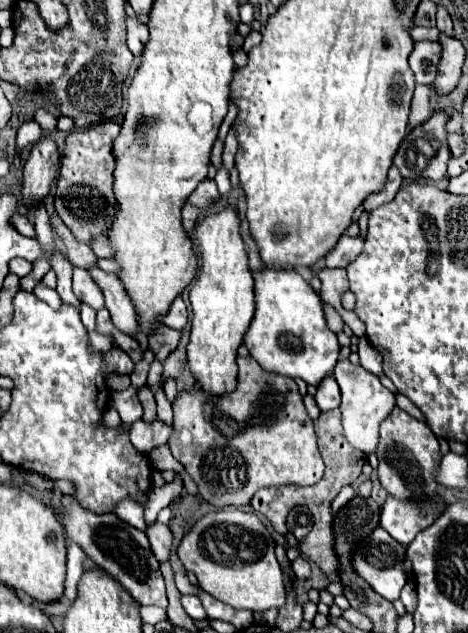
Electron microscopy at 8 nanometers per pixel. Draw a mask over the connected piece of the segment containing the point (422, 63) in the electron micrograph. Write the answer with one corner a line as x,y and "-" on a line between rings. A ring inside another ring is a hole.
416,42
416,48
410,54
410,68
418,84
430,86
434,82
440,58
442,46
438,42

